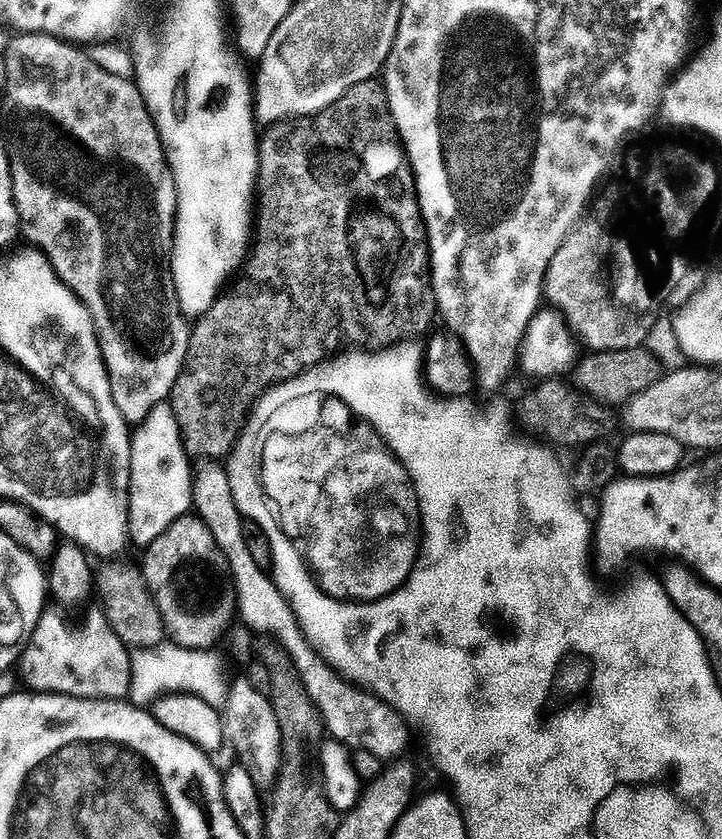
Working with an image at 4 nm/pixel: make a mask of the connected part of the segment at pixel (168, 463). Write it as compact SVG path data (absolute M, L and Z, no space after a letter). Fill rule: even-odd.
M166 400L153 405L147 419L135 427L131 442L129 496L140 496L136 500L140 512L144 508L142 496L164 496L164 500L152 500L152 504L146 506L146 512L180 512L186 516L188 514L186 506L193 506L188 503L188 480L194 476L194 470L186 470L186 474L184 474L184 468L178 468L172 462L172 452L176 456L184 447L178 446L181 441L183 441L182 431L175 418L172 405ZM172 498L178 498L178 502Z

